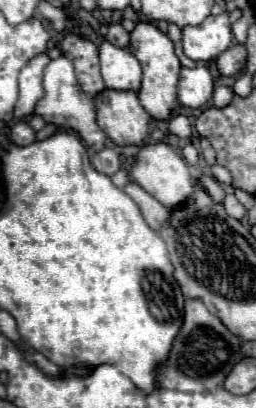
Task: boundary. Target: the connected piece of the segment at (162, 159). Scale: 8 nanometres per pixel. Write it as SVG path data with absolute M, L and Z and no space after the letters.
M168 143L142 145L138 155L134 157L130 177L168 209L176 207L176 203L184 203L184 199L188 199L188 195L192 195L194 191L194 179L188 171L188 163Z

